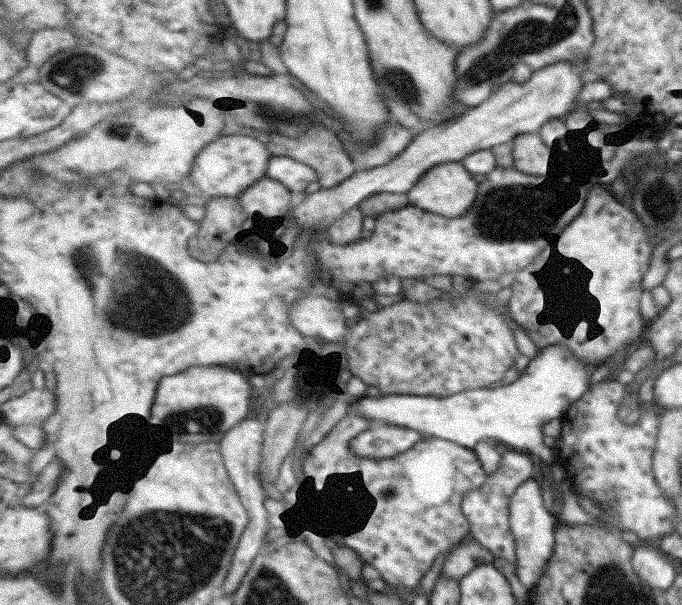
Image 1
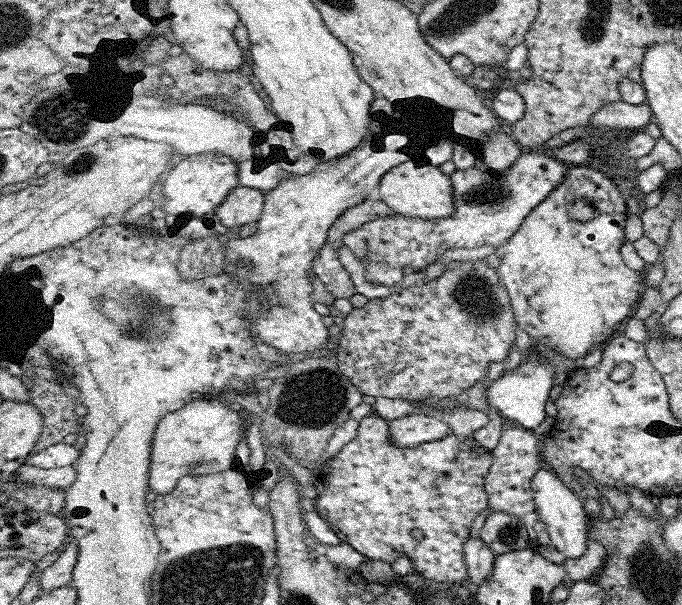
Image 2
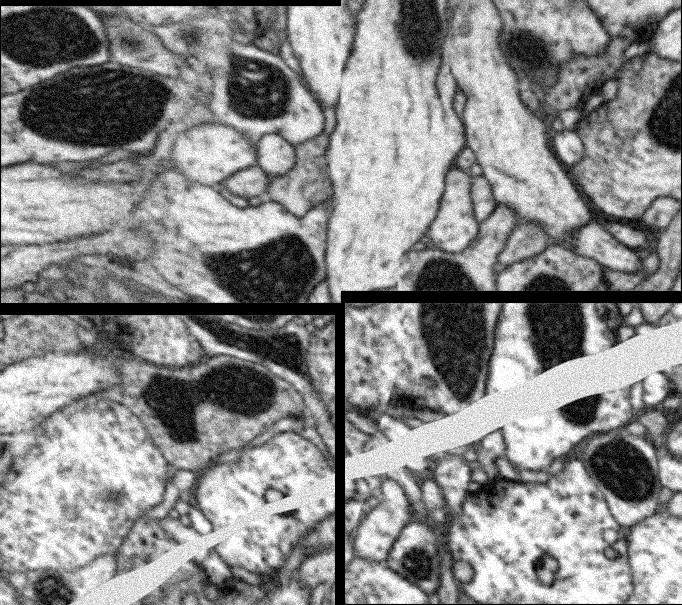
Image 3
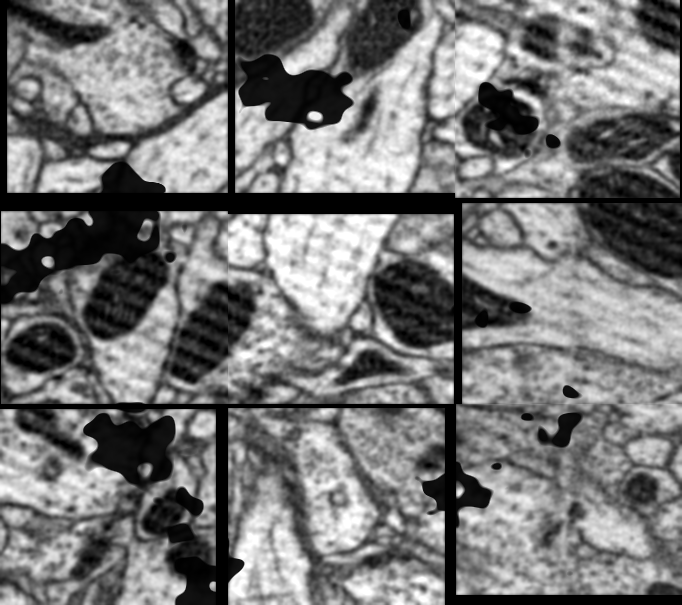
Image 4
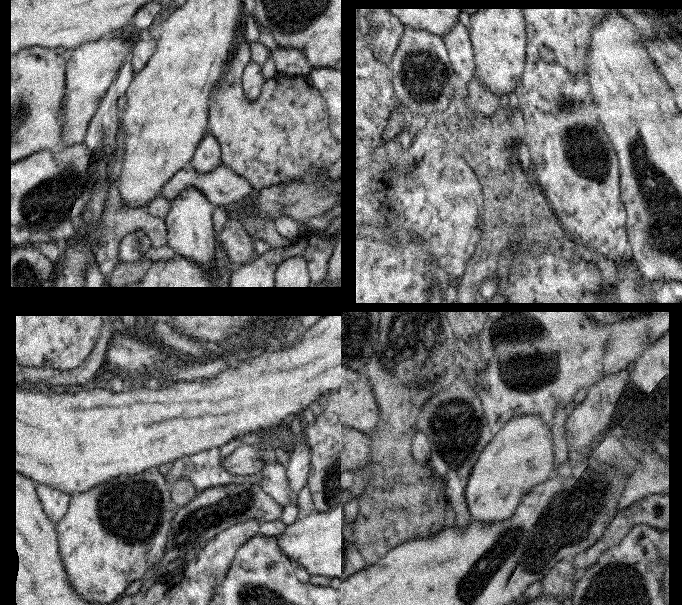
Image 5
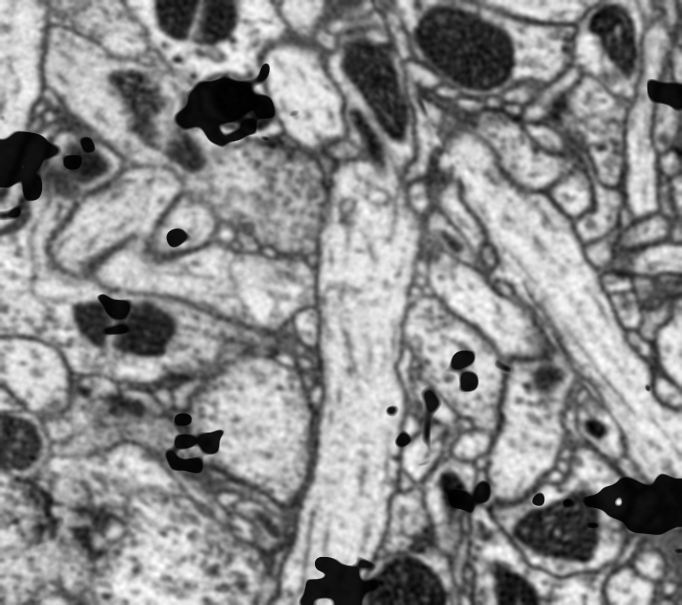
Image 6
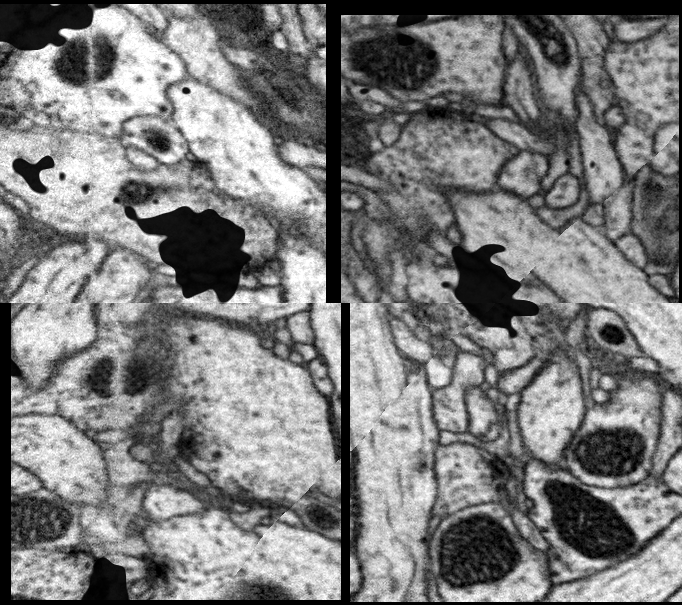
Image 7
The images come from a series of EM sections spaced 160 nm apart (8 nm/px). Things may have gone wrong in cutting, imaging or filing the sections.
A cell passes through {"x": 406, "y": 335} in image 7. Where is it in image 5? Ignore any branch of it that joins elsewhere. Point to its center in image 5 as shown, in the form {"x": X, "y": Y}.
{"x": 297, "y": 467}

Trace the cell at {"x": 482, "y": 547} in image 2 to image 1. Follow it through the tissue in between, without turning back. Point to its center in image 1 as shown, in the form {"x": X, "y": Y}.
{"x": 447, "y": 591}

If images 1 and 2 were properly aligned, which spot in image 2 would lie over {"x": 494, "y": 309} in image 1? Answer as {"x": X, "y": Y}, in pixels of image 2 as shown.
{"x": 483, "y": 294}

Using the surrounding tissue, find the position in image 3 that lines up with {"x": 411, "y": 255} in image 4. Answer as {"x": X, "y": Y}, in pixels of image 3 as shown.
{"x": 292, "y": 230}

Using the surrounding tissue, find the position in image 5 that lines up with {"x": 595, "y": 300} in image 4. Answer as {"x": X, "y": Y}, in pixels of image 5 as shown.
{"x": 638, "y": 79}

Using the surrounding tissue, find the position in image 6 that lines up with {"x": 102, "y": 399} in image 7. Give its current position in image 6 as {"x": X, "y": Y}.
{"x": 94, "y": 345}

